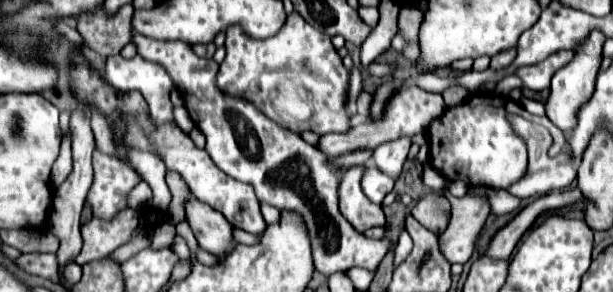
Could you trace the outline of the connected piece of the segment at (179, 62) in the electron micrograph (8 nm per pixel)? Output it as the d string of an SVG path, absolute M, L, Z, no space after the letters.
M134 32L138 54L146 60L162 64L172 82L182 92L190 118L206 136L206 152L214 164L238 182L246 182L254 188L260 202L266 202L278 210L292 210L304 218L308 228L314 268L326 276L334 272L346 272L354 266L374 272L388 252L388 240L372 240L354 230L338 210L338 184L340 170L318 148L304 142L298 134L268 120L250 102L228 98L218 92L214 60L198 58L186 42L162 42L150 40Z

